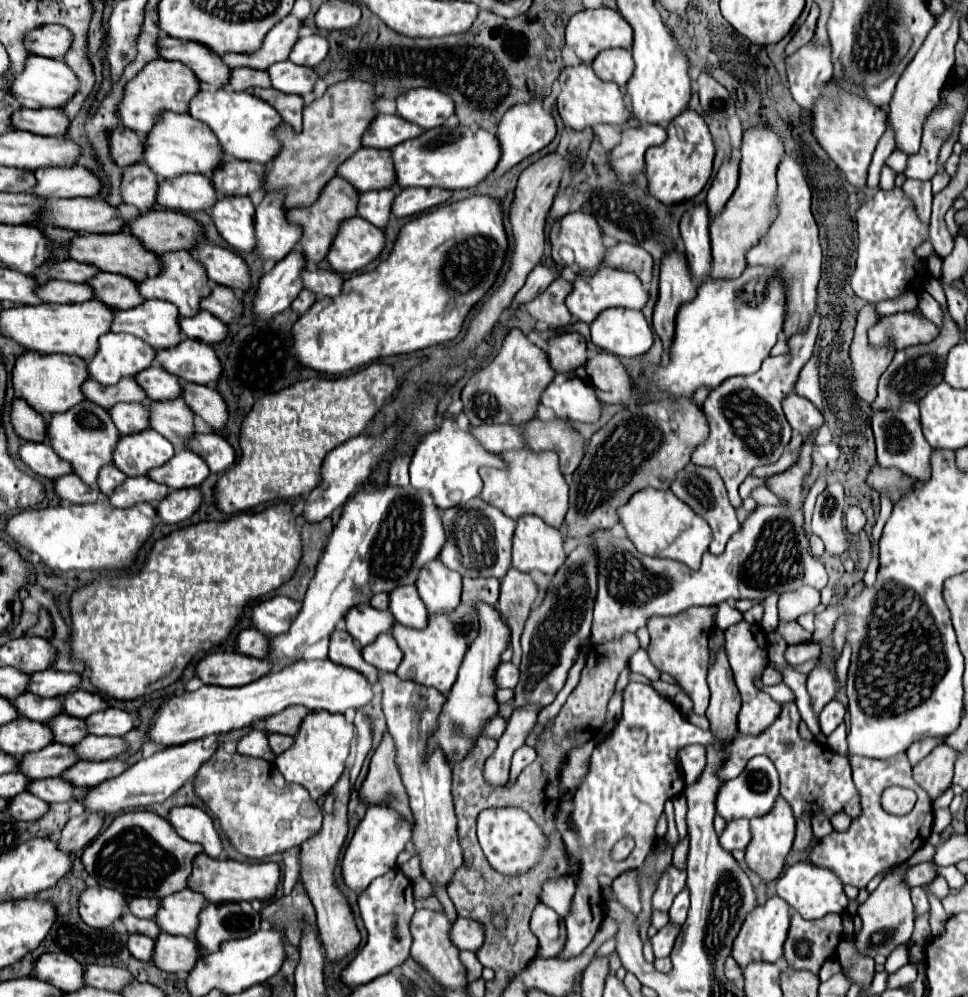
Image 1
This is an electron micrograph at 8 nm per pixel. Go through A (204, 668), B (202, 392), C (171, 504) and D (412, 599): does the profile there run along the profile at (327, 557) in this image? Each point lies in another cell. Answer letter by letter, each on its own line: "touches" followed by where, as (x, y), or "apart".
A: touches (270, 662)
B: apart
C: apart
D: touches (400, 586)

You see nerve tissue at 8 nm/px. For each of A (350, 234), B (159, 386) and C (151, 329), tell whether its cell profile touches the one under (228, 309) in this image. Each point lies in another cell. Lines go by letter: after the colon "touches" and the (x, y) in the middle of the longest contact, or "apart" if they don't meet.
A: apart
B: apart
C: apart

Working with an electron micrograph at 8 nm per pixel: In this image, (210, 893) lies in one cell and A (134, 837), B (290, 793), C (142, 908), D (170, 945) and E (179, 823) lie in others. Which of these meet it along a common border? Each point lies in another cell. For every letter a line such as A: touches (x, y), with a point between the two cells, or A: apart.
A: touches (191, 867)
B: touches (258, 860)
C: apart
D: apart
E: touches (210, 856)

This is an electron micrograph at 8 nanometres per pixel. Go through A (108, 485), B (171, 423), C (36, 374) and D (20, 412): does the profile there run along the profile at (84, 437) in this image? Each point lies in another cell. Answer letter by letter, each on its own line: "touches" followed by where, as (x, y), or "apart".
A: touches (99, 471)
B: apart
C: touches (67, 409)
D: touches (45, 430)

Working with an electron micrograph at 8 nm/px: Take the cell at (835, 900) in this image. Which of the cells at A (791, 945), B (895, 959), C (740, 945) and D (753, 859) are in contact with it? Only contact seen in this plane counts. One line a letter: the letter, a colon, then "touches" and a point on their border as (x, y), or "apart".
A: touches (816, 918)
B: apart
C: touches (784, 901)
D: touches (782, 872)

